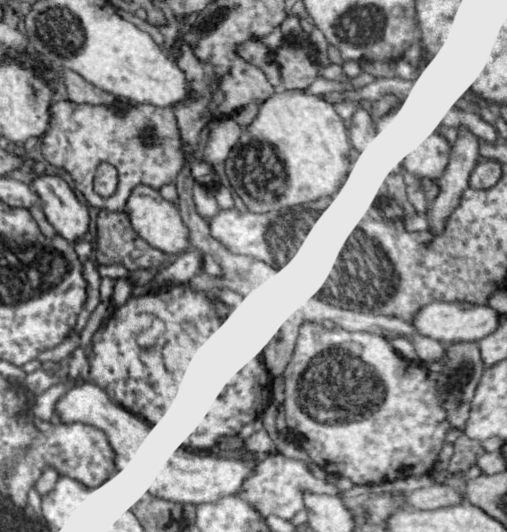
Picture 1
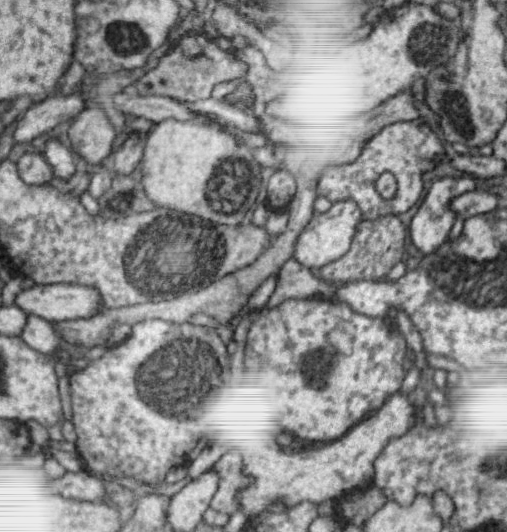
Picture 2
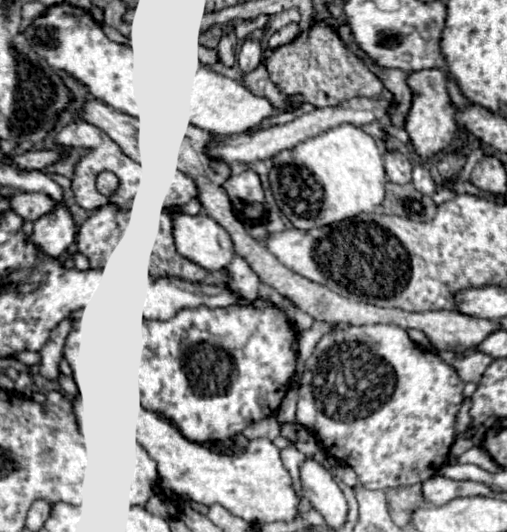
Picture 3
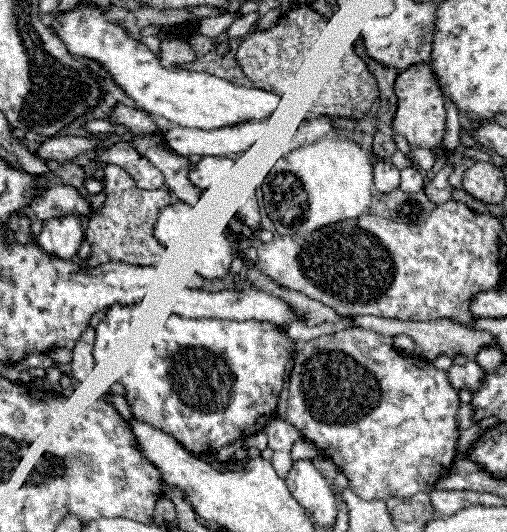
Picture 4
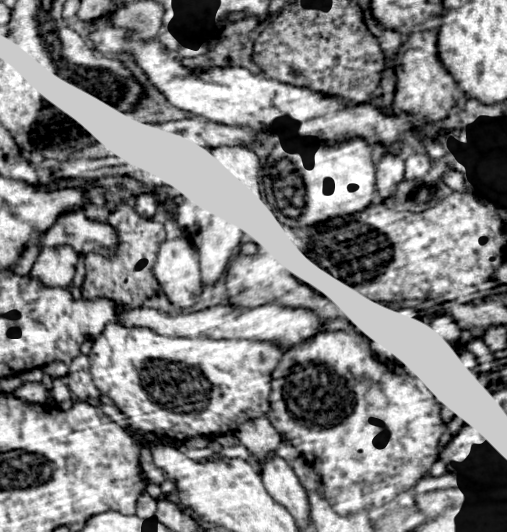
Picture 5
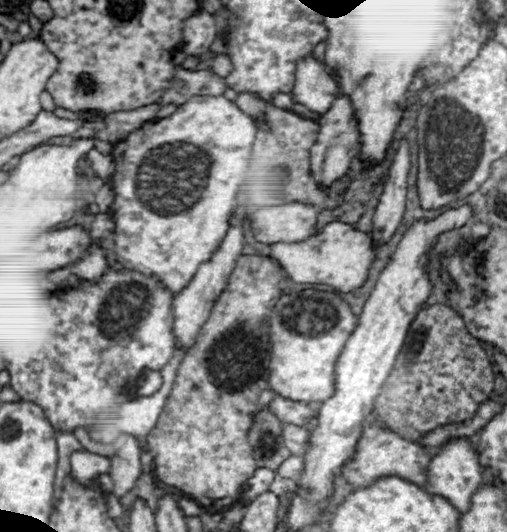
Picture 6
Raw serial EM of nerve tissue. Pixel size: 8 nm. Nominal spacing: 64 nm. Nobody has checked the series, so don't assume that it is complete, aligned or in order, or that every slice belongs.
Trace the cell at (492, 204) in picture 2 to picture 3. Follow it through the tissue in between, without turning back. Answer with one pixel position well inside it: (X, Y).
(30, 205)

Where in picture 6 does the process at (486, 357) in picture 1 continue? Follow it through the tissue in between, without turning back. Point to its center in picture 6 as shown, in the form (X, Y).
(83, 466)

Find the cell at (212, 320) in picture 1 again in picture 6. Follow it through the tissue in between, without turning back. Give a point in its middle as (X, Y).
(176, 182)

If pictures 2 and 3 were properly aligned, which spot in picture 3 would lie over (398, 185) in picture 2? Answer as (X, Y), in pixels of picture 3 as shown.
(92, 183)

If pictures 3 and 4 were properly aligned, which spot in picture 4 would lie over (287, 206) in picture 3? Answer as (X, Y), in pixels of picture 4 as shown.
(273, 212)

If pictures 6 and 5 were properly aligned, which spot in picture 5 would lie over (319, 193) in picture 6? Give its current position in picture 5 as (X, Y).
(147, 248)

